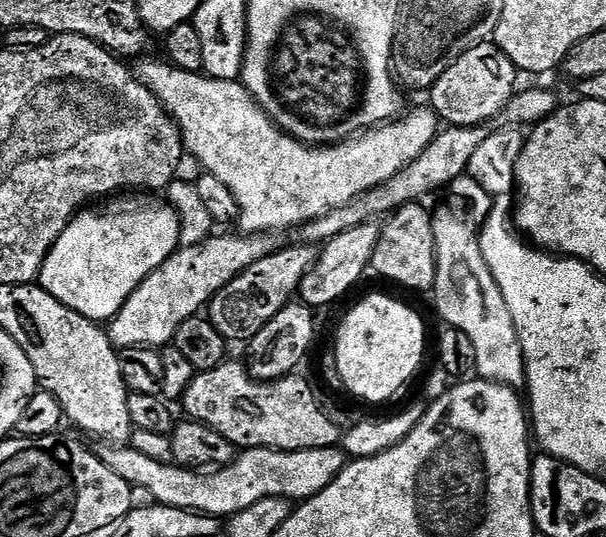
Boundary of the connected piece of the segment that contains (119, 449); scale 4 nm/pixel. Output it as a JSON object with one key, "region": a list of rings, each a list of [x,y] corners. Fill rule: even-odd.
{"region":[[[107,446],[101,452],[113,474],[121,474],[132,488],[145,486],[152,501],[165,507],[179,507],[183,511],[203,513],[206,516],[224,518],[238,517],[262,500],[284,499],[288,502],[310,500],[325,486],[332,484],[349,460],[342,447],[314,448],[300,452],[278,452],[272,448],[248,448],[240,451],[230,464],[218,470],[192,470],[174,462],[162,464],[145,458],[130,446]]]}

